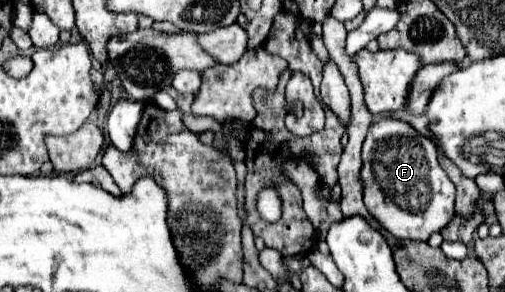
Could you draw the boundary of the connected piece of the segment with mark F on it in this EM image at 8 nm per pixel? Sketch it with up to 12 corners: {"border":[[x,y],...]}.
{"border":[[405,121],[369,127],[369,213],[429,241],[455,215],[435,143]]}

